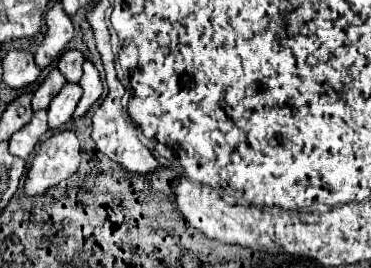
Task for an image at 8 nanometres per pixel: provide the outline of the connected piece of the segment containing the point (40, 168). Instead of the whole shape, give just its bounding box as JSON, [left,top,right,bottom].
[25,131,81,195]

